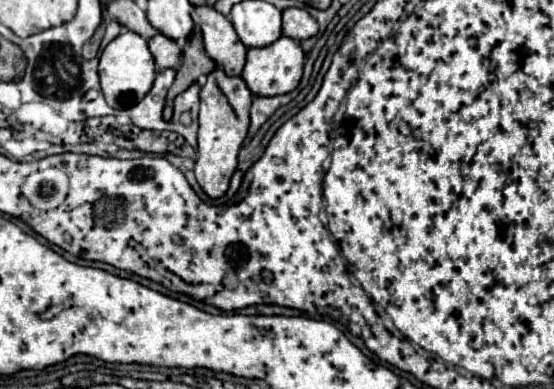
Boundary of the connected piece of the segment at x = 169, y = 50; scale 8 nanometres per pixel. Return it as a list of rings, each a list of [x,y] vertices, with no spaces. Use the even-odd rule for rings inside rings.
[[[158,34],[152,40],[148,40],[148,46],[158,68],[178,68],[182,50],[174,40],[166,38],[164,34]]]

